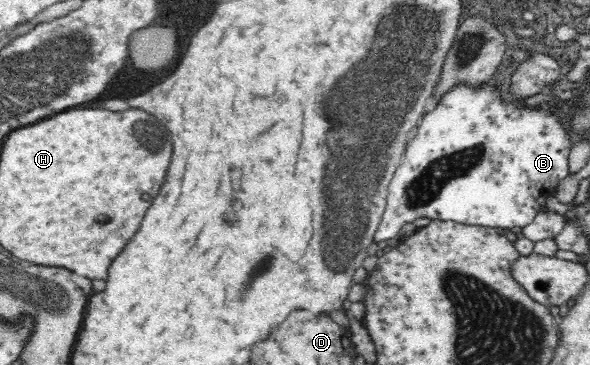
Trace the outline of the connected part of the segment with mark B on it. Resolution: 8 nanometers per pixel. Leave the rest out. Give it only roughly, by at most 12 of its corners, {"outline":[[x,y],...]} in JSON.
{"outline":[[456,84],[421,118],[373,241],[420,217],[545,211],[572,135],[552,109]]}

